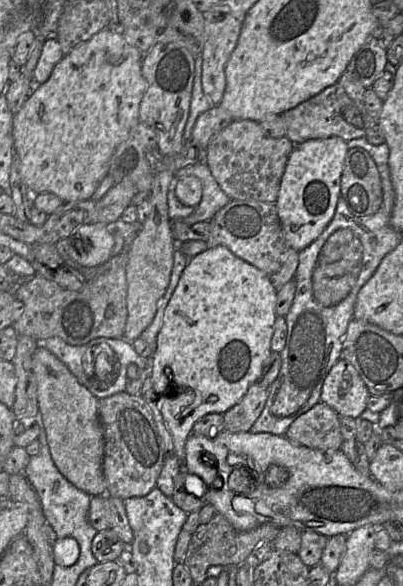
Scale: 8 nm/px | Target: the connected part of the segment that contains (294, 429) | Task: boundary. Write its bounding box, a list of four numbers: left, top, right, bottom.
[284,402,342,450]

